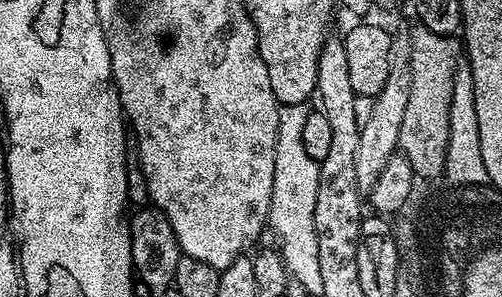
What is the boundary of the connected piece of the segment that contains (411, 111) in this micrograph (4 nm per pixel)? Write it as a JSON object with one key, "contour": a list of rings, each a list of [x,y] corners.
{"contour":[[[418,25],[410,33],[410,95],[404,123],[400,129],[398,149],[411,163],[415,176],[429,179],[445,169],[449,143],[450,98],[453,77],[462,55],[461,42],[455,36],[442,36]]]}

